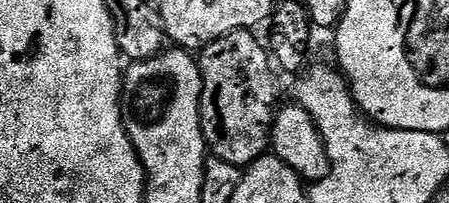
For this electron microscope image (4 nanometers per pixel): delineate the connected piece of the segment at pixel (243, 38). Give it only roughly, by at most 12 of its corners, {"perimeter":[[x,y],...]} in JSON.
{"perimeter":[[250,30],[200,52],[206,147],[267,155],[272,56]]}

